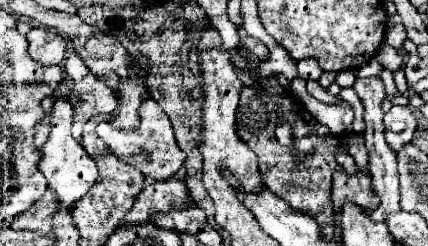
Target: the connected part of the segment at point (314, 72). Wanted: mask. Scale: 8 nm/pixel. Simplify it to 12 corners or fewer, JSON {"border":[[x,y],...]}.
{"border":[[311,58],[297,62],[299,76],[319,80],[323,70]]}

